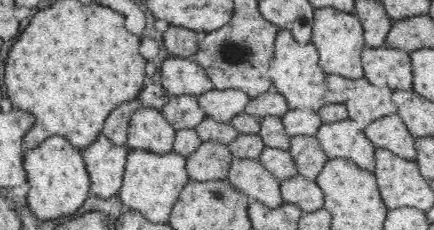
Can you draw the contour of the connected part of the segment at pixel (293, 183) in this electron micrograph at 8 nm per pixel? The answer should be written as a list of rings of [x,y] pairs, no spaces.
[[[301,175],[281,180],[281,197],[284,202],[296,204],[303,213],[323,209],[323,191],[315,181]]]

